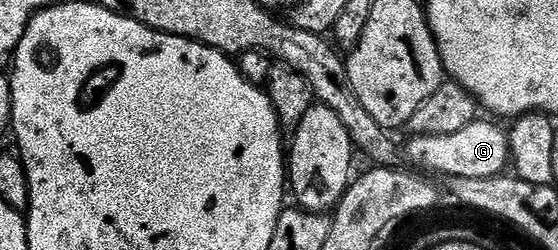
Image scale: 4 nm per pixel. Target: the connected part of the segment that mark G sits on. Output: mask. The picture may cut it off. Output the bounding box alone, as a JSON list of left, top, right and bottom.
[402,119,510,179]

